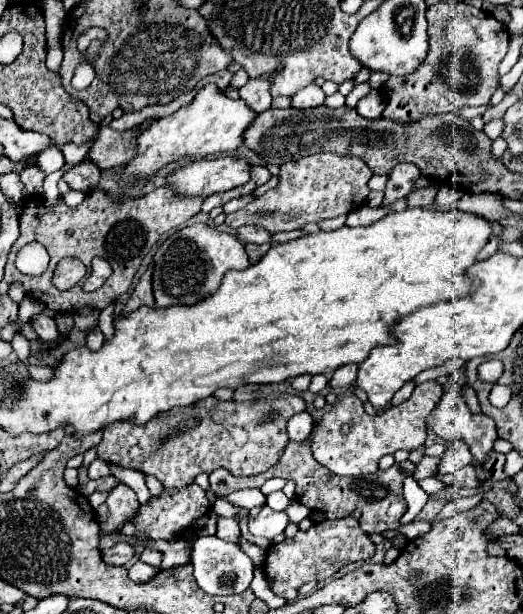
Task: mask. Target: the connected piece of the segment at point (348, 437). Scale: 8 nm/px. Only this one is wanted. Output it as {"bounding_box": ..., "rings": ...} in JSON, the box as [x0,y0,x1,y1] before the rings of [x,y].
{"bounding_box":[312,382,442,476],"rings":[[[438,382],[418,384],[412,396],[378,416],[368,416],[355,395],[336,401],[312,430],[312,454],[330,472],[340,476],[364,476],[378,470],[378,460],[396,450],[414,450],[426,440],[426,416],[438,406],[442,386]]]}

